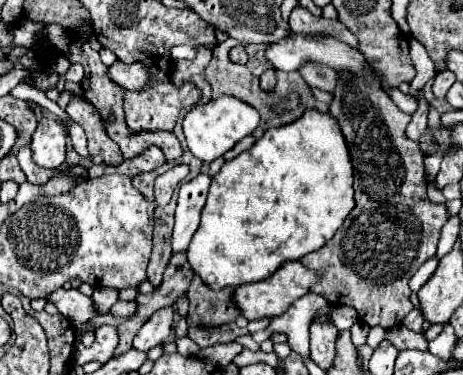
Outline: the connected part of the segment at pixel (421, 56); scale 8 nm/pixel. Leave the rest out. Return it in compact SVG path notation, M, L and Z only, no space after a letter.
M413 37L409 39L409 45L411 45L411 57L413 57L413 63L417 65L417 75L415 79L411 81L411 89L409 89L409 97L417 99L417 91L423 89L423 85L435 77L435 63L431 61L431 57L427 55L425 47L421 43L417 43Z

